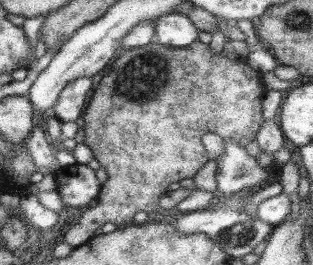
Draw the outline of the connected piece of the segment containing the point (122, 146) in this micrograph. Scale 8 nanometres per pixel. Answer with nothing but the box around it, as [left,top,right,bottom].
[65,40,267,248]

